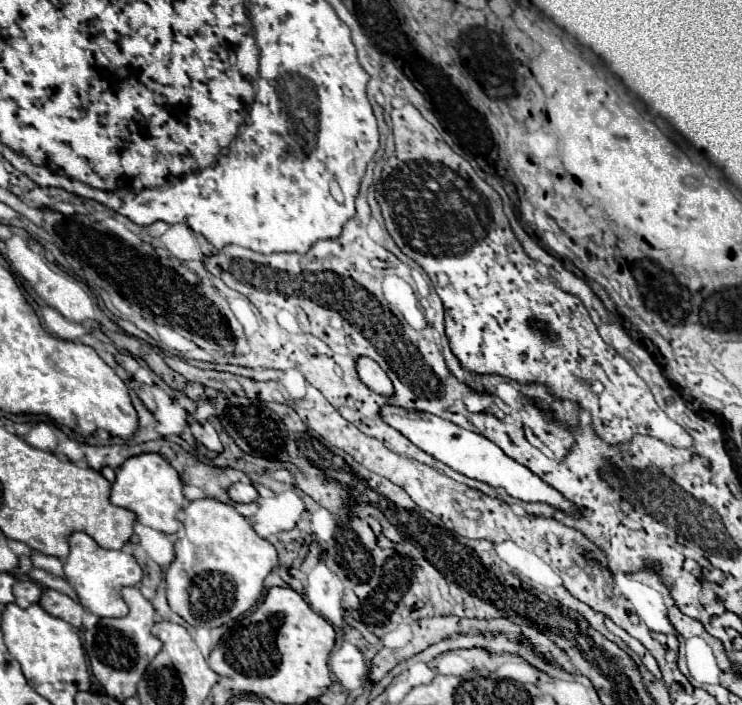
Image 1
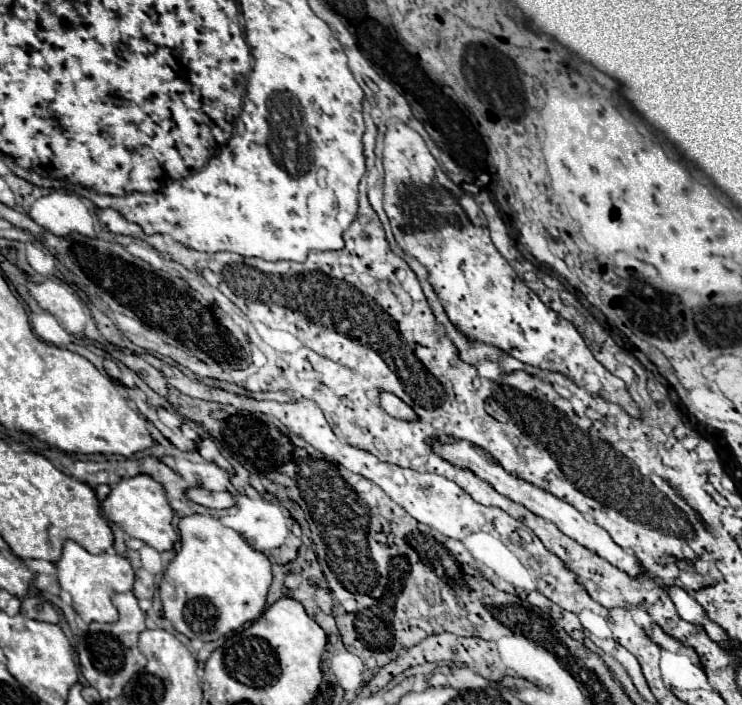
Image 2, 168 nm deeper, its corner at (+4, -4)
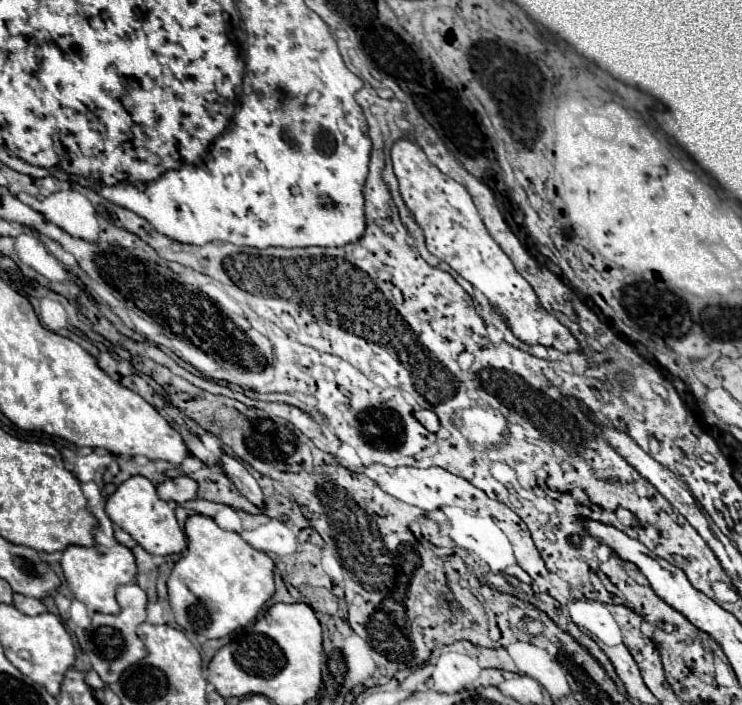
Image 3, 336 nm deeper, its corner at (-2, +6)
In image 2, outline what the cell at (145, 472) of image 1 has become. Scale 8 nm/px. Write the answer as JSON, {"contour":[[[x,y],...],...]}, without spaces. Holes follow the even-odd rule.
{"contour":[[[139,474],[135,478],[123,478],[119,484],[115,484],[111,494],[103,502],[103,514],[109,522],[115,522],[125,534],[143,540],[157,552],[171,550],[179,540],[179,534],[171,526],[173,510],[167,502],[163,486],[145,474]]]}

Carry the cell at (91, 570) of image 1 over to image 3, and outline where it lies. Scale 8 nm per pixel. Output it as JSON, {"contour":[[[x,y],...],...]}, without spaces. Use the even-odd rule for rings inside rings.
{"contour":[[[123,544],[107,546],[67,546],[63,550],[61,568],[67,580],[69,590],[77,600],[81,600],[89,612],[119,614],[119,604],[115,600],[115,590],[121,584],[131,584],[135,580],[135,556]]]}

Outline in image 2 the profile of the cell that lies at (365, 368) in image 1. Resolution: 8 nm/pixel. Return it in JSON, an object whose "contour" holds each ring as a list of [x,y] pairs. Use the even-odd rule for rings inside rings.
{"contour":[[[383,392],[383,394],[381,394],[381,408],[383,408],[389,416],[393,416],[393,418],[407,420],[407,422],[417,420],[415,412],[413,412],[405,402],[401,402],[397,396],[393,396],[393,394],[389,394],[389,392]]]}

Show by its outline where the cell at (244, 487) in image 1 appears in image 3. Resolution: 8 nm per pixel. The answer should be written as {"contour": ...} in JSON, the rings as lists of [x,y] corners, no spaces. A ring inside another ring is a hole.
{"contour":[[[179,476],[179,478],[169,478],[163,484],[159,484],[157,492],[163,500],[173,500],[177,504],[183,504],[187,500],[197,498],[199,484],[189,476]]]}

